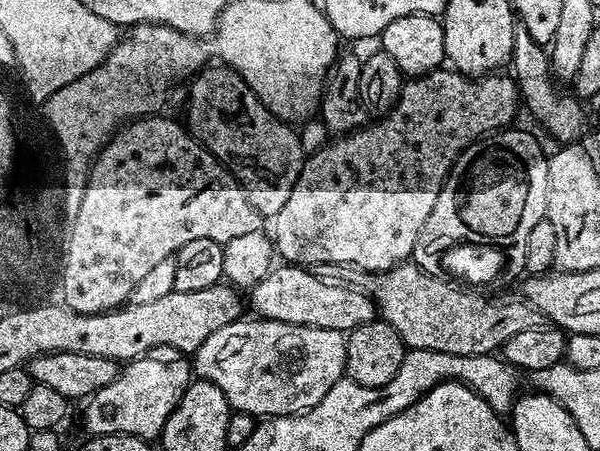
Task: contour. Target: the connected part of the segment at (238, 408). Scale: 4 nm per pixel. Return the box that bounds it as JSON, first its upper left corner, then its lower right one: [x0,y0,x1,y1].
[194,316,346,416]

